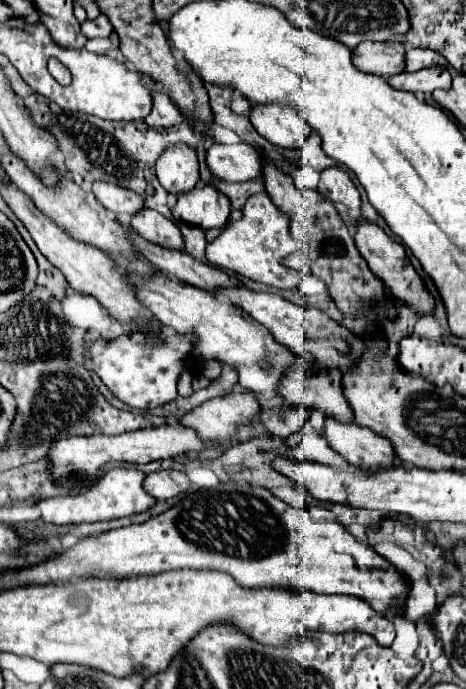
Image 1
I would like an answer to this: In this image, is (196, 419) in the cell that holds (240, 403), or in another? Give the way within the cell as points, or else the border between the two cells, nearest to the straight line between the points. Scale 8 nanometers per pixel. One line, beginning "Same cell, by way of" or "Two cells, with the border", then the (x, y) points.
Same cell, by way of (199, 416)

